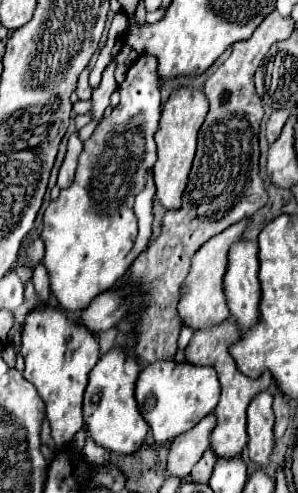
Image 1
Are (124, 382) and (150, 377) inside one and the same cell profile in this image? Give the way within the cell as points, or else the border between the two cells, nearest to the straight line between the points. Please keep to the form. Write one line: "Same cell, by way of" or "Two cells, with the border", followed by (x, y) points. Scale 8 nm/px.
Two cells, with the border (143, 366), (135, 386), (135, 400), (137, 401), (141, 416), (149, 425), (150, 433)

